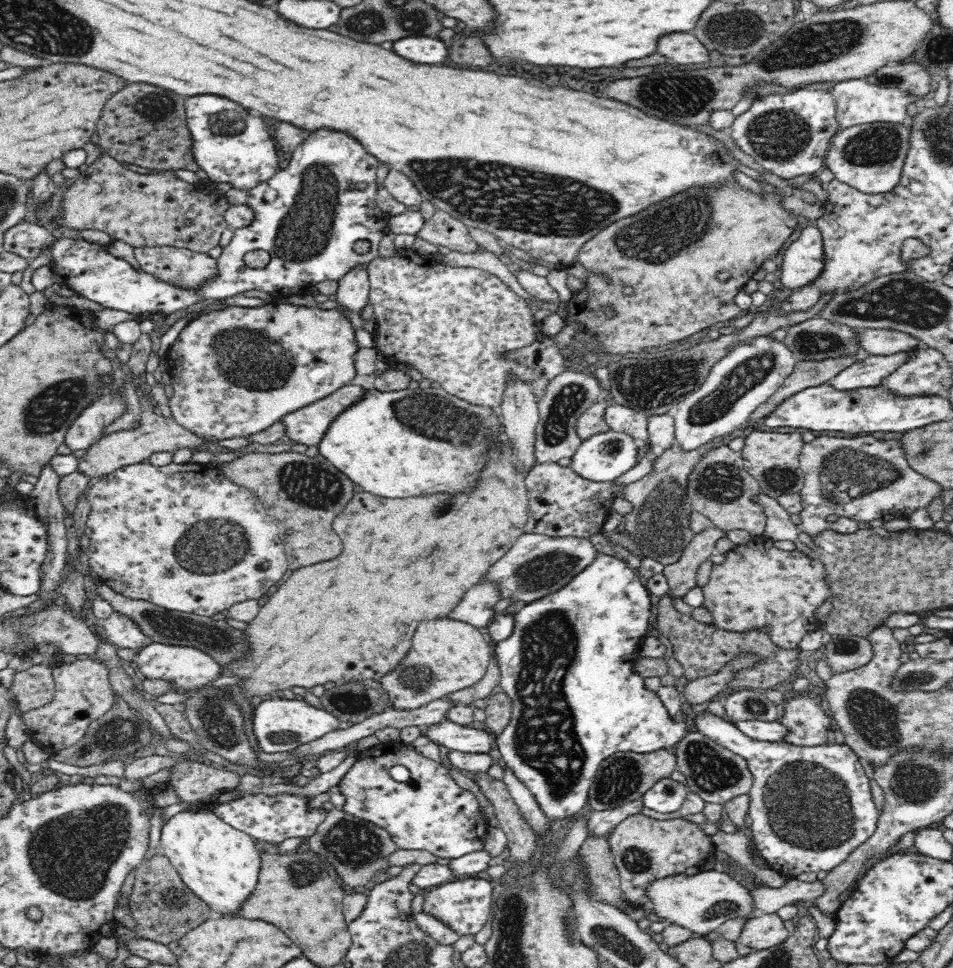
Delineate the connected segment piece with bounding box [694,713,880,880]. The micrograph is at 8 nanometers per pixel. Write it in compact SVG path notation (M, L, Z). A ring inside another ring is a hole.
M710 713L696 716L694 723L698 732L746 761L753 776L753 784L748 792L750 802L747 816L752 819L750 832L755 850L770 869L786 880L796 879L804 872L830 872L858 846L862 846L877 828L880 812L870 795L868 777L859 756L848 745L797 746L786 741L754 740Z

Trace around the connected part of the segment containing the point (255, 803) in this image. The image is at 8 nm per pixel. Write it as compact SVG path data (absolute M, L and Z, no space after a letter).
M264 794L246 795L235 801L218 803L212 808L212 812L226 825L249 834L255 840L262 841L265 846L268 846L272 843L281 843L286 838L309 837L316 833L318 826L324 822L327 812L321 808L307 812L308 801L293 795L275 797L268 797Z

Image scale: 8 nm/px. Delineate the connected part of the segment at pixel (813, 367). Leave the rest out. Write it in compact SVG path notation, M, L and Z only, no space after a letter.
M863 352L857 356L844 356L844 358L797 361L794 372L784 380L782 386L758 406L757 410L750 416L748 422L744 423L738 429L754 428L758 421L768 418L779 404L782 404L784 400L790 398L793 394L811 386L828 383L838 372L842 372L842 370L848 368L852 363L861 360L866 355Z

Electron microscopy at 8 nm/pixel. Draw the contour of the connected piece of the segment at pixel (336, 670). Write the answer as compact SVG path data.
M492 408L494 411L496 411L496 415L498 415L498 419L500 419L500 430L499 433L485 433L484 440L487 440L487 449L486 452L486 462L484 462L484 466L482 466L482 470L480 470L480 474L478 474L478 478L474 480L474 486L472 488L468 488L468 490L462 490L462 492L456 492L456 494L448 494L448 492L436 492L436 494L426 494L426 496L416 496L416 498L398 498L398 500L392 500L392 498L378 498L378 496L374 496L374 494L364 494L364 492L360 492L360 494L356 494L354 498L350 498L350 502L346 502L346 506L336 514L336 518L334 518L334 522L332 522L332 526L334 526L334 530L340 534L340 538L342 538L342 542L344 542L344 550L342 550L342 554L340 556L336 556L336 558L332 558L332 560L328 560L328 562L318 562L318 564L314 564L314 566L302 566L302 568L298 568L298 570L294 570L292 572L292 576L288 578L288 580L284 580L284 584L274 592L270 596L270 600L266 602L266 606L262 606L260 608L258 616L252 622L249 622L249 627L244 630L244 633L246 633L246 637L248 637L248 641L250 641L250 647L252 647L252 650L250 652L254 652L254 656L250 658L244 658L244 660L240 660L240 662L236 662L234 666L230 666L230 668L224 668L222 670L222 674L226 673L226 675L235 674L238 677L243 677L249 679L248 681L238 684L241 686L244 686L246 689L246 692L248 693L248 696L263 696L264 694L270 694L270 692L274 692L274 694L278 694L278 692L282 692L282 690L288 690L290 686L304 686L304 688L313 688L314 686L320 686L326 684L326 682L350 682L350 680L361 680L361 679L375 679L377 681L380 681L382 678L385 678L385 676L388 676L388 674L392 674L394 670L398 666L400 666L400 662L406 658L406 654L408 654L409 650L411 649L412 643L412 634L414 634L414 630L418 628L418 624L420 622L424 622L424 620L442 620L448 612L450 612L450 609L453 608L453 606L456 606L458 602L460 602L460 599L472 586L479 584L481 582L481 578L483 577L483 574L487 571L487 568L494 564L499 558L502 558L512 546L514 546L514 543L518 540L518 537L521 534L525 533L525 522L528 517L528 508L527 508L527 502L528 502L528 491L527 486L525 485L525 479L527 476L527 472L524 471L524 469L518 469L518 465L516 465L516 460L518 460L518 455L514 453L514 447L512 447L512 439L507 436L506 432L504 432L503 425L501 424L501 418L500 414L498 413L498 409Z

